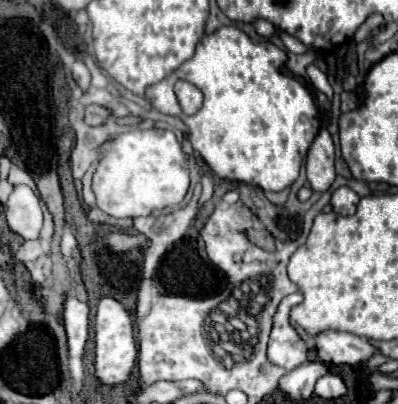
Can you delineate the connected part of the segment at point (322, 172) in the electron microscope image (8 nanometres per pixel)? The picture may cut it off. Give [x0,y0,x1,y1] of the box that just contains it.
[306,128,336,192]

